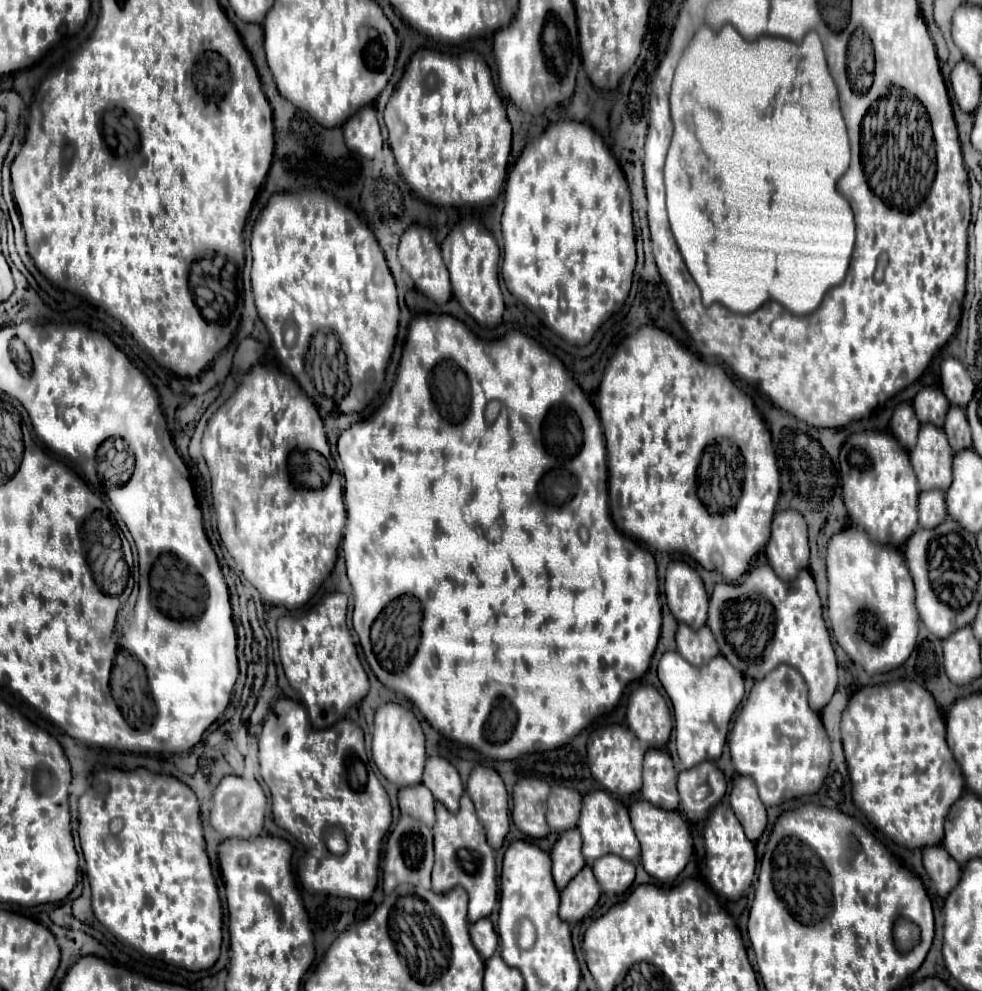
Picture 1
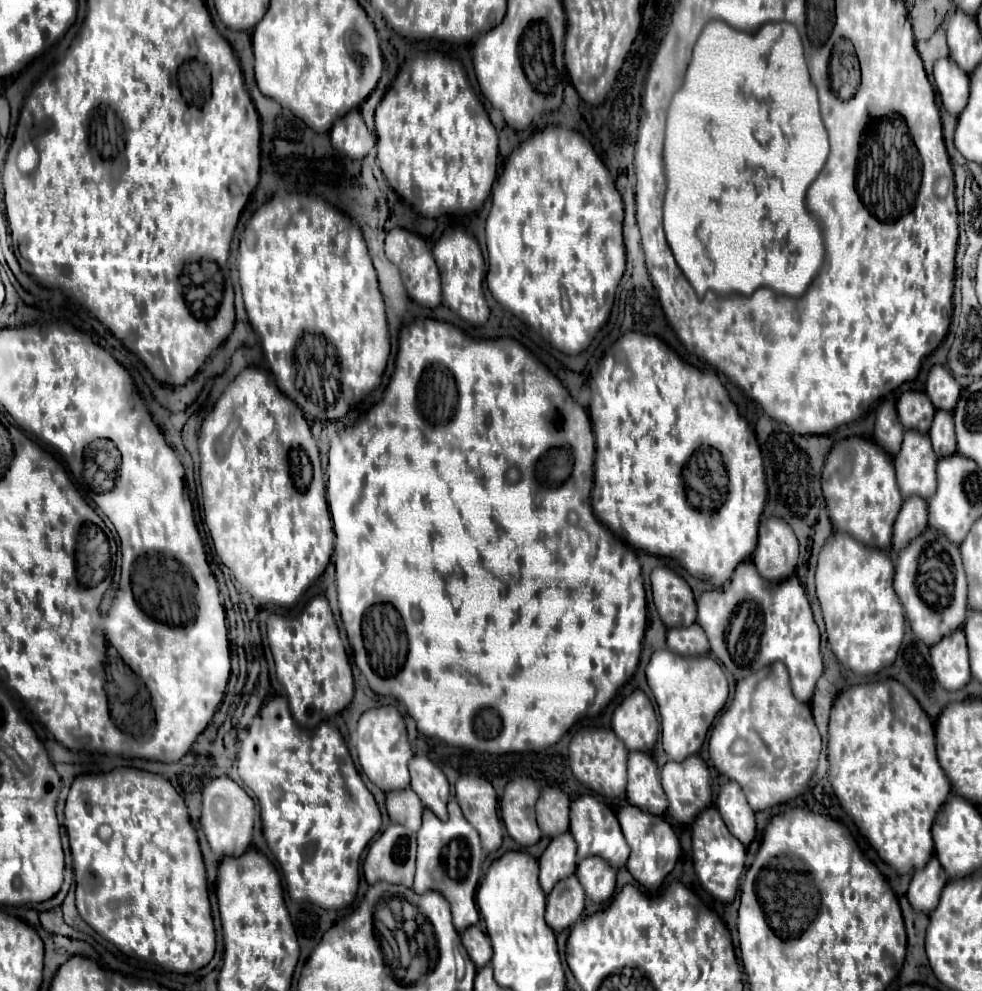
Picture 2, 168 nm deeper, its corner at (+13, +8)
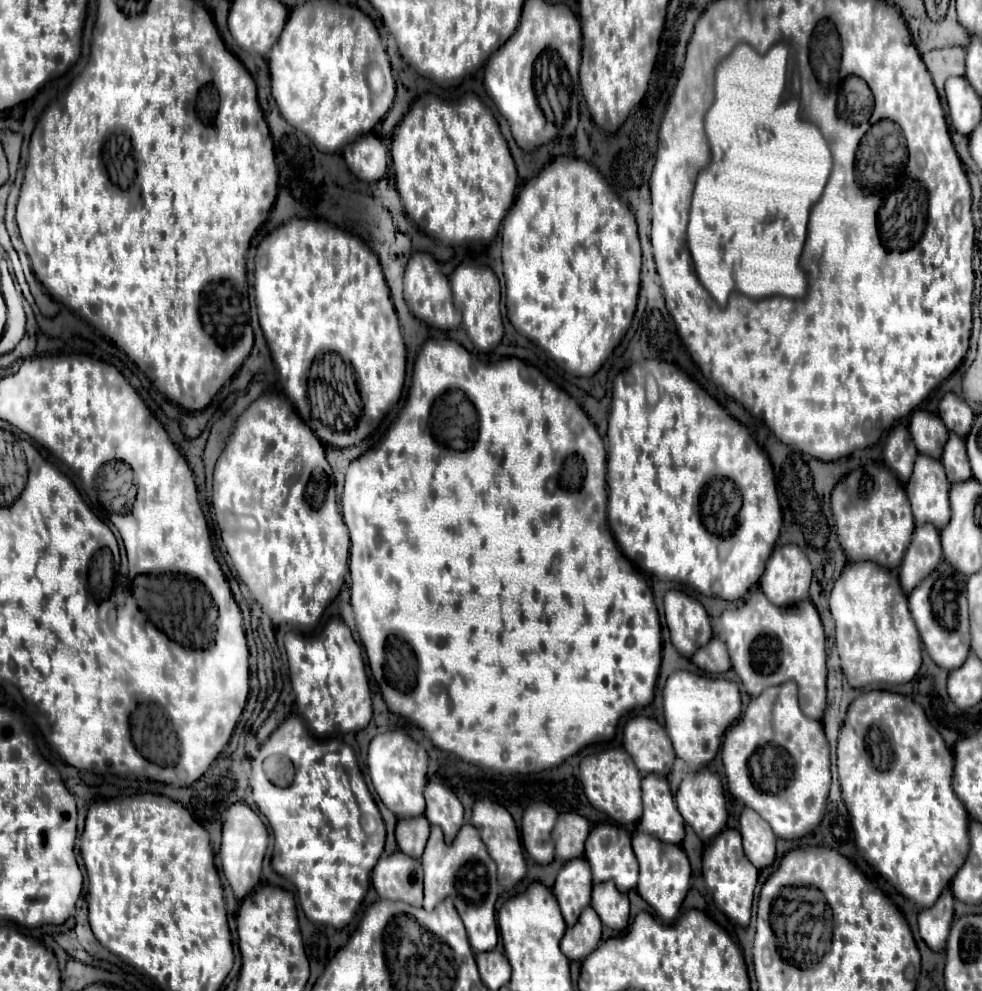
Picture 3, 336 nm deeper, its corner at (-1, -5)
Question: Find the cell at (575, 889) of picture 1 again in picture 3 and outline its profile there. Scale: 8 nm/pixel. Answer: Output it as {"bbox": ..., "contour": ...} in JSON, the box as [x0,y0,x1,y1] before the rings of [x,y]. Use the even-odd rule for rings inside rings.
{"bbox":[562,906,602,960],"contour":[[[588,906],[580,914],[576,926],[568,928],[562,938],[562,952],[568,960],[584,960],[588,954],[596,950],[602,938],[602,922],[596,916],[594,908]]]}

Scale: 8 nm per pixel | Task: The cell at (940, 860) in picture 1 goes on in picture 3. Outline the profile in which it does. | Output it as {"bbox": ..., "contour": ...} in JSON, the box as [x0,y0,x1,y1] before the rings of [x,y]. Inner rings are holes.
{"bbox":[918,888,954,952],"contour":[[[946,888],[932,908],[926,908],[918,914],[920,936],[928,944],[928,948],[934,952],[940,952],[946,946],[950,924],[954,920],[954,908],[952,906],[954,906],[954,896]]]}

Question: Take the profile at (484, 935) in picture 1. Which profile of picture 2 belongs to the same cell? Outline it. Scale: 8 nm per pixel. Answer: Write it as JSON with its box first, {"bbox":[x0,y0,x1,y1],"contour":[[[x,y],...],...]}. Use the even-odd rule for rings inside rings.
{"bbox":[460,925,492,969],"contour":[[[470,925],[468,929],[464,929],[460,933],[462,937],[462,943],[470,955],[470,959],[474,961],[474,965],[480,969],[484,965],[488,965],[488,961],[492,959],[492,947],[490,947],[490,939],[488,935],[484,935],[480,931],[480,927],[476,925]]]}

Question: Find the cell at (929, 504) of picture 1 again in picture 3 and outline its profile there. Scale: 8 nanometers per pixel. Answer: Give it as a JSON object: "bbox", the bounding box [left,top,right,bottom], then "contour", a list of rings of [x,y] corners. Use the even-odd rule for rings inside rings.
{"bbox":[900,524,942,594],"contour":[[[932,524],[918,526],[900,564],[900,586],[908,594],[942,560],[940,532]]]}

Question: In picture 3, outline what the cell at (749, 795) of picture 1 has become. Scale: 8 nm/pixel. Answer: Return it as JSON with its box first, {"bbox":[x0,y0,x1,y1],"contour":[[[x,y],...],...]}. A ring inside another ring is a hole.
{"bbox":[740,808,776,870],"contour":[[[750,808],[740,814],[740,834],[744,838],[744,852],[752,864],[762,870],[776,858],[776,836],[770,824]]]}

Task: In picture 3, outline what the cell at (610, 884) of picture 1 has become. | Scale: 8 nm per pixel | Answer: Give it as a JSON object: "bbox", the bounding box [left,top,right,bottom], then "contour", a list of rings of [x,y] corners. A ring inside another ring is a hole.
{"bbox":[592,880,630,930],"contour":[[[612,880],[604,884],[596,884],[592,890],[592,908],[600,916],[602,924],[612,930],[624,930],[630,918],[630,902],[628,896],[618,892]]]}

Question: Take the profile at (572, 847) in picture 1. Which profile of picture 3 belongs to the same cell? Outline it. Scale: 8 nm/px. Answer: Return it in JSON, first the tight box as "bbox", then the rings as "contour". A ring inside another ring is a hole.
{"bbox":[552,858,592,926],"contour":[[[584,858],[566,862],[556,878],[552,892],[560,904],[566,924],[568,926],[576,924],[580,912],[586,906],[590,906],[590,896],[592,896],[592,874],[588,862]]]}

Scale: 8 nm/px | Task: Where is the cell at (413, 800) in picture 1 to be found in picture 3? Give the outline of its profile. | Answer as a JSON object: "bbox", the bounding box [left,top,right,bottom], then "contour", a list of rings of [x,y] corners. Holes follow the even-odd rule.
{"bbox":[396,816,430,860],"contour":[[[426,816],[410,818],[410,820],[400,820],[396,826],[396,842],[398,848],[406,856],[416,856],[416,860],[422,856],[426,848],[426,840],[430,834],[430,824]]]}

